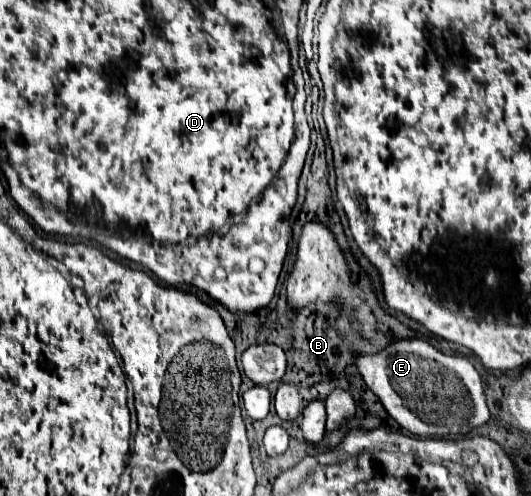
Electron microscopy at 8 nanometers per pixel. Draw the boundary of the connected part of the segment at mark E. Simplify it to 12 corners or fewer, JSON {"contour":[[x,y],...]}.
{"contour":[[424,339],[354,351],[368,389],[414,435],[490,419],[482,381]]}

